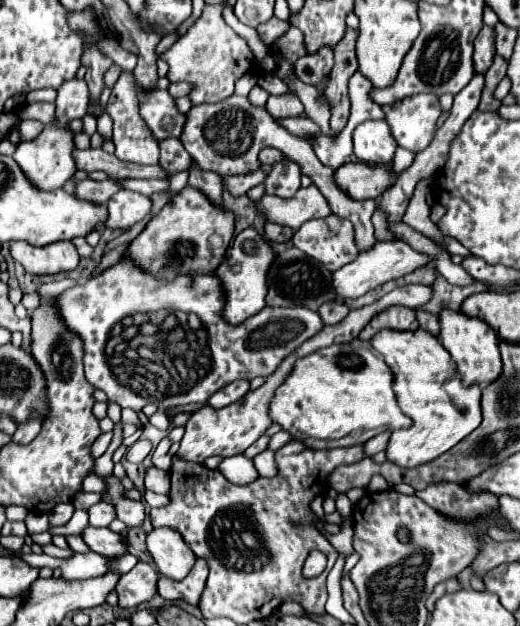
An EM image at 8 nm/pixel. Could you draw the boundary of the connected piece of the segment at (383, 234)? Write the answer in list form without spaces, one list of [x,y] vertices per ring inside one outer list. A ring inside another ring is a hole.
[[[374,211],[374,215],[372,215],[372,223],[375,230],[375,236],[378,240],[395,240],[396,237],[389,232],[386,222],[386,217],[384,217],[384,213],[382,211]]]

